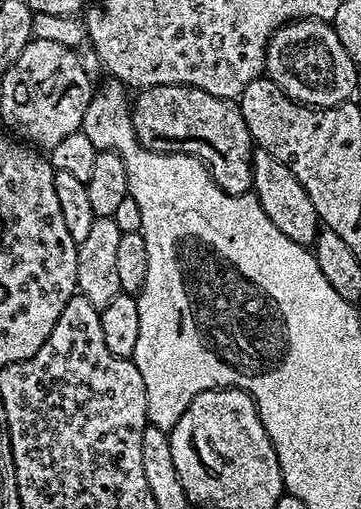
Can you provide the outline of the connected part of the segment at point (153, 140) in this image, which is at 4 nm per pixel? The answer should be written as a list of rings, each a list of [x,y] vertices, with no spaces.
[[[181,85],[144,87],[136,95],[131,120],[145,149],[197,157],[215,184],[230,195],[245,195],[252,190],[253,140],[236,100],[213,97],[213,93]]]

